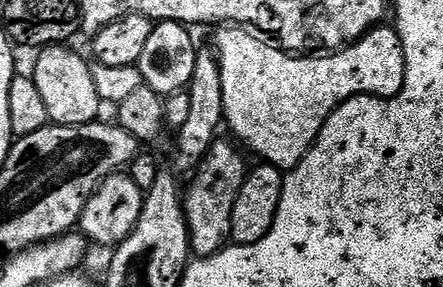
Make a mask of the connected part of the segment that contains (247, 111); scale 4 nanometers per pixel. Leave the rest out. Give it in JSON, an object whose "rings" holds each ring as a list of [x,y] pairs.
{"rings":[[[224,26],[219,29],[220,32],[216,36],[216,44],[214,43],[214,51],[220,62],[220,73],[222,74],[222,102],[224,103],[224,124],[229,128],[235,139],[249,153],[260,156],[259,158],[265,164],[273,164],[275,168],[281,170],[291,170],[296,167],[298,162],[302,162],[302,158],[310,151],[313,142],[318,138],[318,134],[322,130],[322,126],[330,118],[330,114],[338,105],[345,104],[348,100],[353,100],[356,96],[383,96],[385,98],[390,96],[397,96],[404,85],[404,75],[406,74],[406,62],[404,61],[404,47],[400,41],[400,36],[397,34],[395,27],[381,26],[372,29],[363,36],[361,40],[356,43],[348,45],[333,51],[331,54],[293,54],[285,52],[283,48],[277,46],[275,43],[269,42],[267,39],[261,38],[255,31],[247,32],[249,29],[244,26]]]}

